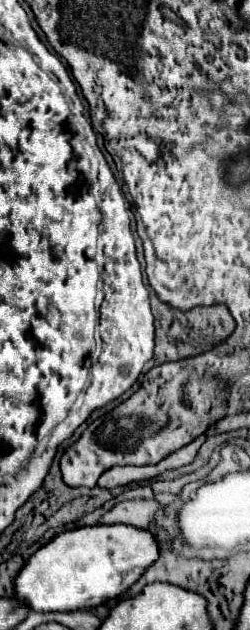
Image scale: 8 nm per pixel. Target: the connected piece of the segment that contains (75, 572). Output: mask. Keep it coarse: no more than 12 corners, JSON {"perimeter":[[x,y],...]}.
{"perimeter":[[150,531],[60,533],[16,577],[34,611],[92,609],[158,559]]}

